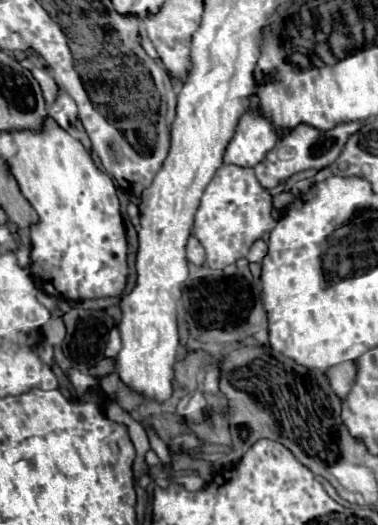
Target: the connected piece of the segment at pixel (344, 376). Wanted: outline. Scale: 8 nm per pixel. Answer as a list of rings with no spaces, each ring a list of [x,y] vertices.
[[[354,360],[342,362],[342,364],[338,364],[338,366],[334,366],[334,368],[330,368],[330,370],[326,372],[332,390],[334,390],[342,400],[346,400],[348,392],[352,390],[354,380],[356,380],[356,374],[358,374],[358,366],[356,366]]]

